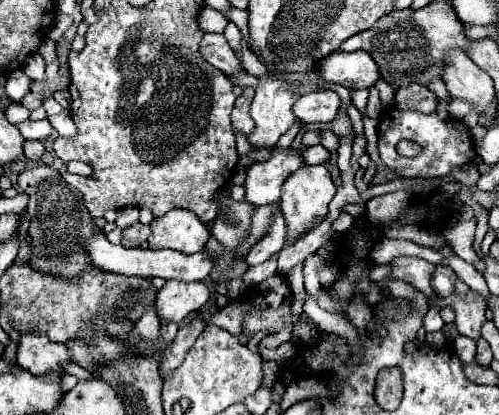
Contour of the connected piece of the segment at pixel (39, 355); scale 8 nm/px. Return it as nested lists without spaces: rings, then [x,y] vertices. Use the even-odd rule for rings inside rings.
[[[25,334],[19,340],[17,366],[33,376],[63,374],[63,366],[69,362],[67,346],[51,342],[43,334]]]

